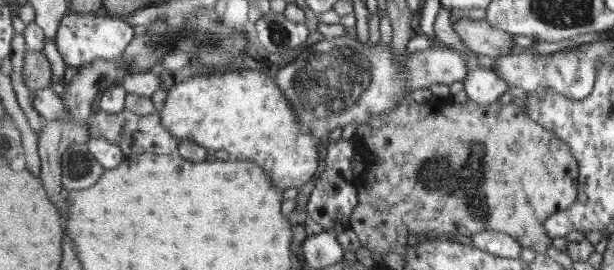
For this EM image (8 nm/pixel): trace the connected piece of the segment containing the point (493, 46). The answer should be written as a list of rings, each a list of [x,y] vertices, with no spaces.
[[[460,19],[451,23],[465,47],[490,58],[512,54],[514,34],[494,27],[487,19]]]

